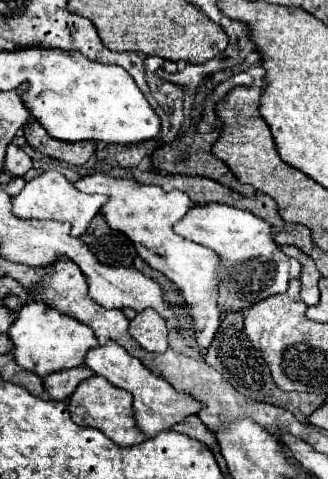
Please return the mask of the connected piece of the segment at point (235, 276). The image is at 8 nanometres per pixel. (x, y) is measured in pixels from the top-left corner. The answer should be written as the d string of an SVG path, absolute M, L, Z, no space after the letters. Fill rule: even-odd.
M218 203L194 205L190 209L190 213L186 213L186 217L182 217L182 221L178 225L174 225L174 231L194 243L214 249L220 255L222 267L224 267L224 271L220 273L220 277L222 277L220 301L222 301L224 313L228 313L230 309L248 309L250 305L266 299L268 295L284 293L288 289L290 279L300 277L300 261L286 257L274 241L274 229L270 225L266 225L266 221L262 221L260 217L254 217L250 211L242 211L242 209L230 207L230 205L218 205Z

